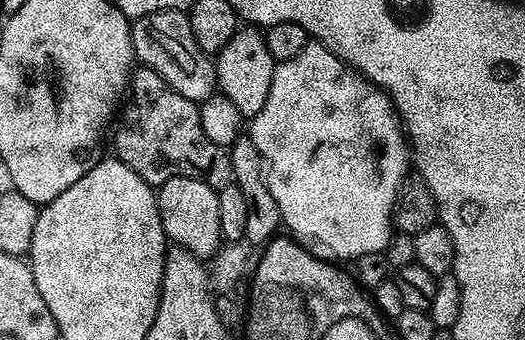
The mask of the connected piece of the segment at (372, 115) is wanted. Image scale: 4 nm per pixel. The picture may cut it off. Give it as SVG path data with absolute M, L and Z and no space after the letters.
M308 42L305 50L297 54L297 58L276 63L273 86L269 86L265 106L261 106L256 116L250 117L249 138L253 146L257 146L263 159L269 194L273 194L273 199L277 201L279 219L284 229L291 231L297 228L297 190L311 190L311 194L307 196L311 200L307 202L307 218L313 222L309 232L321 238L321 230L325 230L325 244L329 244L329 254L333 254L333 248L337 250L337 242L341 250L341 234L337 240L335 232L333 244L333 228L337 226L315 226L315 222L323 220L325 224L341 224L337 222L341 220L341 212L343 250L351 248L353 258L360 257L361 250L363 256L367 254L367 250L369 254L381 252L381 244L391 243L395 203L399 201L399 193L403 191L409 176L409 141L391 97L372 80L367 79L359 69L352 68L346 60L329 51L324 44Z

